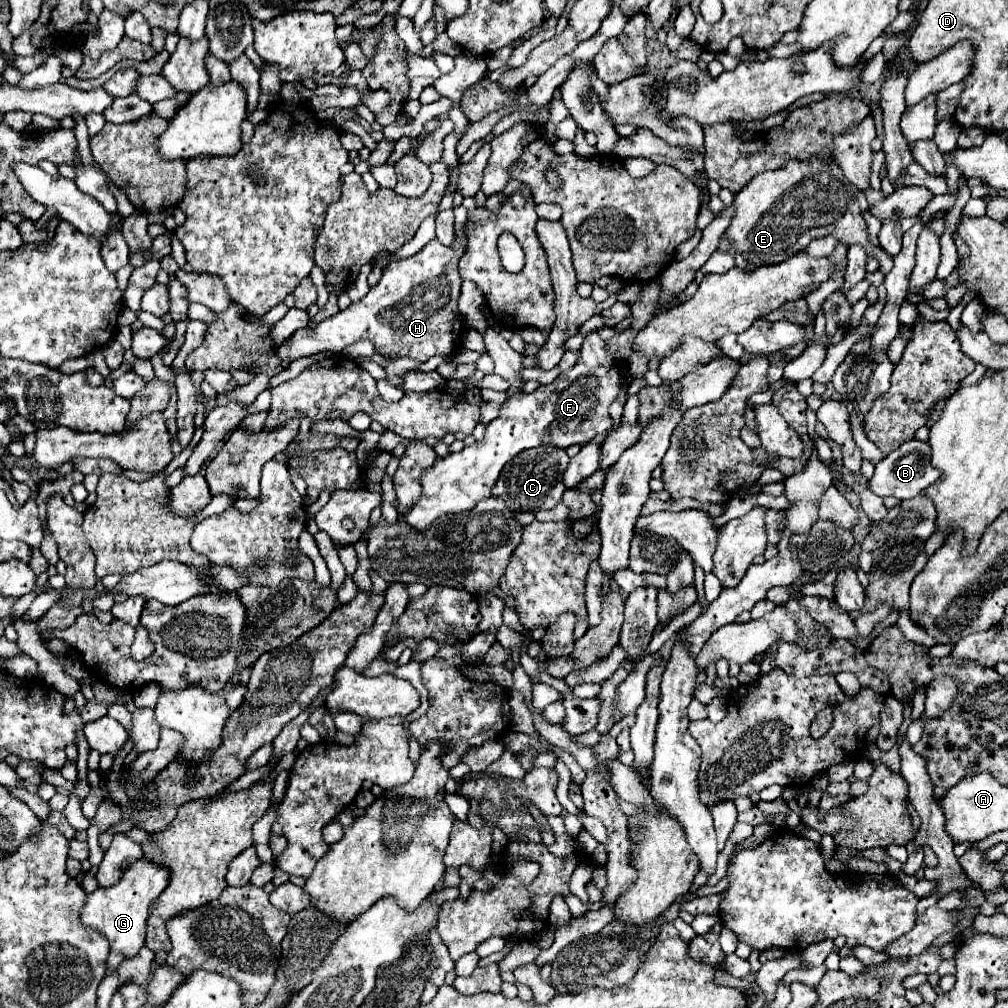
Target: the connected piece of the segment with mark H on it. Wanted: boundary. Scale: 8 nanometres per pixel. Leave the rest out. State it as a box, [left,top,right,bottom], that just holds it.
[277,238,463,362]

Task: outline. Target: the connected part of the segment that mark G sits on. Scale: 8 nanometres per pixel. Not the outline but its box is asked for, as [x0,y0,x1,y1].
[79,858,167,958]

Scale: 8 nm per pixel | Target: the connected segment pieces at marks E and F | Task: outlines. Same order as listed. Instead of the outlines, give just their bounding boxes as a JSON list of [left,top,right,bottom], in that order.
[[725,160,893,274],[401,332,623,532]]

